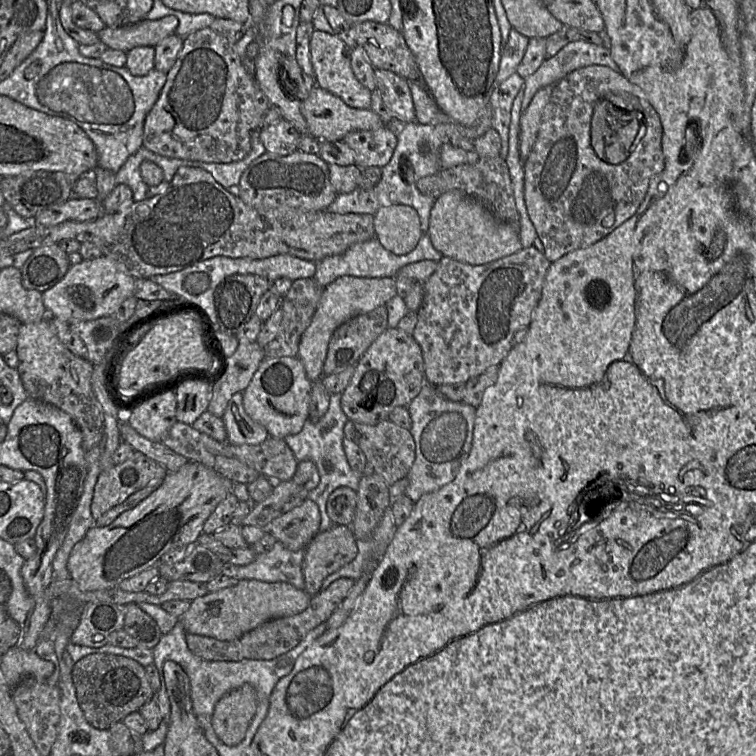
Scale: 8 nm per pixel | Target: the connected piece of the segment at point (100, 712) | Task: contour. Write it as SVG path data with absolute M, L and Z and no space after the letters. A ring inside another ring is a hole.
M88 654L74 662L71 675L79 706L86 720L97 729L108 729L127 714L138 711L146 701L153 698L153 689L145 667L123 655Z

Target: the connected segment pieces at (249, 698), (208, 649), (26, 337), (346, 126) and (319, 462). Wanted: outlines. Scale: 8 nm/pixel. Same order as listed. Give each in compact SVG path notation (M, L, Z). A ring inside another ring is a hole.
M246 683L225 694L211 715L211 724L218 738L228 746L240 743L256 710L257 694L252 685Z
M340 578L327 588L321 589L312 596L308 607L299 614L274 618L246 632L234 640L219 640L208 636L188 633L186 642L190 651L196 656L208 661L240 661L243 659L272 660L296 647L308 632L326 622L332 613L340 606L355 583L351 578Z
M50 317L39 322L21 325L17 347L17 371L28 397L59 408L67 413L80 428L86 451L101 447L104 422L101 406L92 388L93 365L85 358L74 355L57 338Z
M318 86L301 101L301 113L307 123L309 135L319 141L343 141L343 138L352 131L378 130L387 126L372 110L350 107L339 97Z
M341 393L331 395L327 412L317 422L309 419L305 422L302 430L294 435L284 437L284 441L293 451L298 462L310 460L315 463L320 481L316 488L308 492L308 498L314 501L320 510L320 531L330 529L334 523L327 515L326 503L329 495L338 487L349 487L353 490L359 488L359 475L350 467L343 448L344 426L348 417L341 407Z

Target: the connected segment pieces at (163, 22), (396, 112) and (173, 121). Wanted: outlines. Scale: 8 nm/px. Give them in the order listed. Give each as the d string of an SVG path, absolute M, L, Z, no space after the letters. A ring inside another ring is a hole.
M166 16L159 20L143 20L122 27L105 27L98 36L108 48L128 52L137 46L155 47L165 37L175 34L178 19Z
M375 69L375 83L376 90L395 119L402 123L416 122L407 80L392 71Z
M210 27L183 39L176 61L166 73L166 82L143 125L143 147L164 157L208 163L230 163L244 159L251 149L251 134L281 118L278 109L245 69L234 44Z

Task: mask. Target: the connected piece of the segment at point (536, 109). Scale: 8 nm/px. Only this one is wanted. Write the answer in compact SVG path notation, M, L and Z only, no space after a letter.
M554 85L538 90L528 107L521 113L519 123L519 150L522 164L526 161L529 152L536 140L541 115L551 96Z

